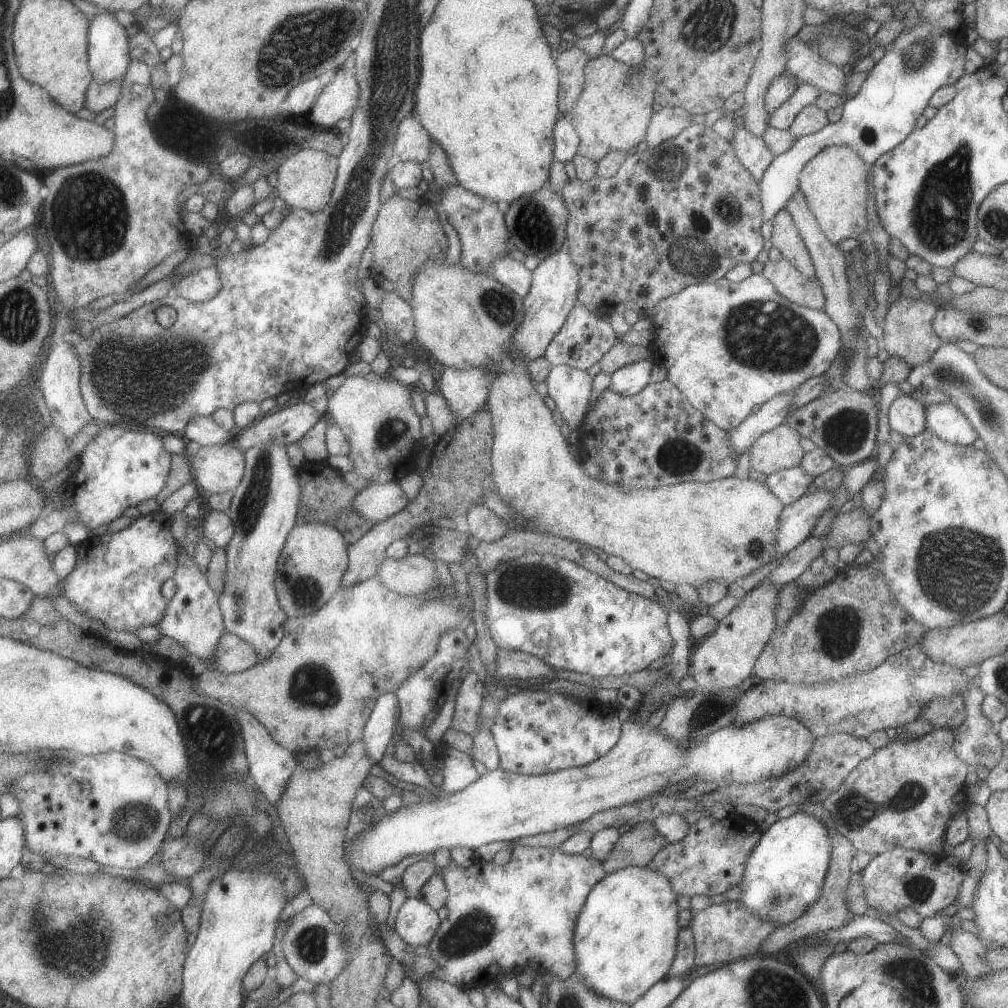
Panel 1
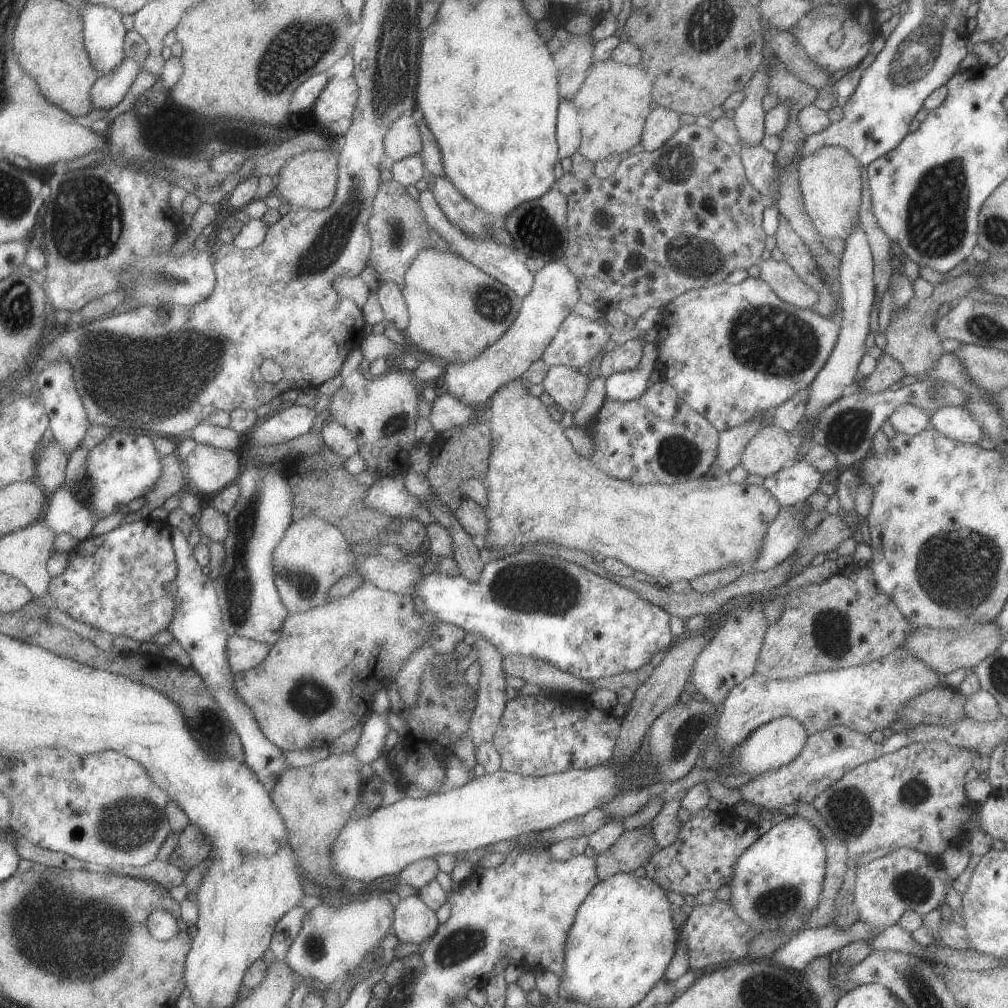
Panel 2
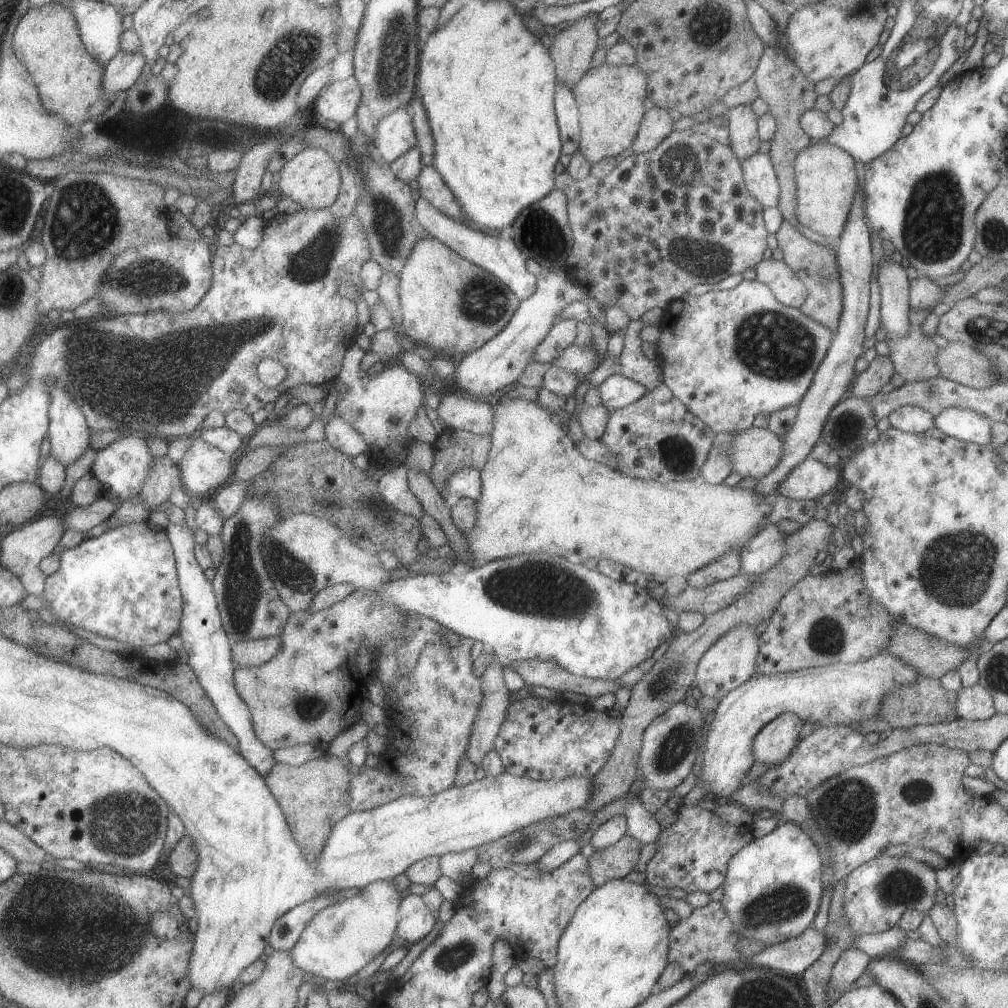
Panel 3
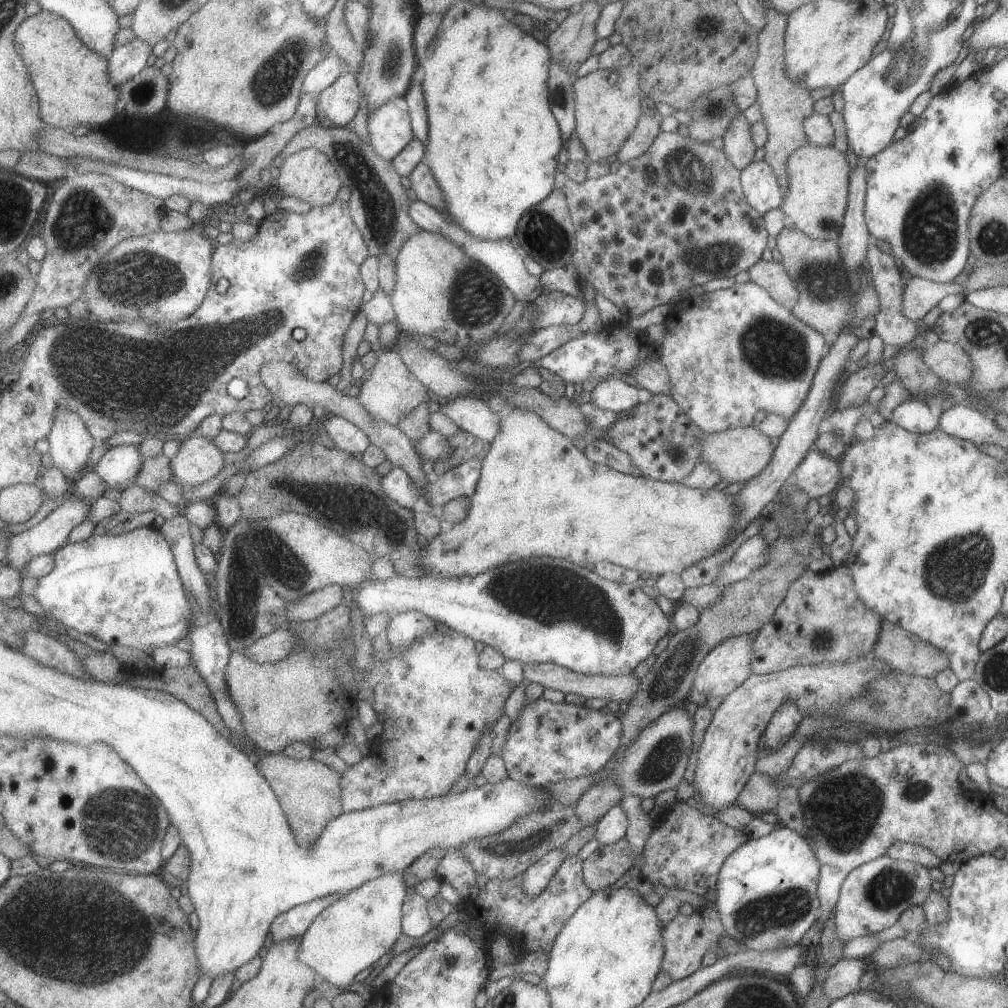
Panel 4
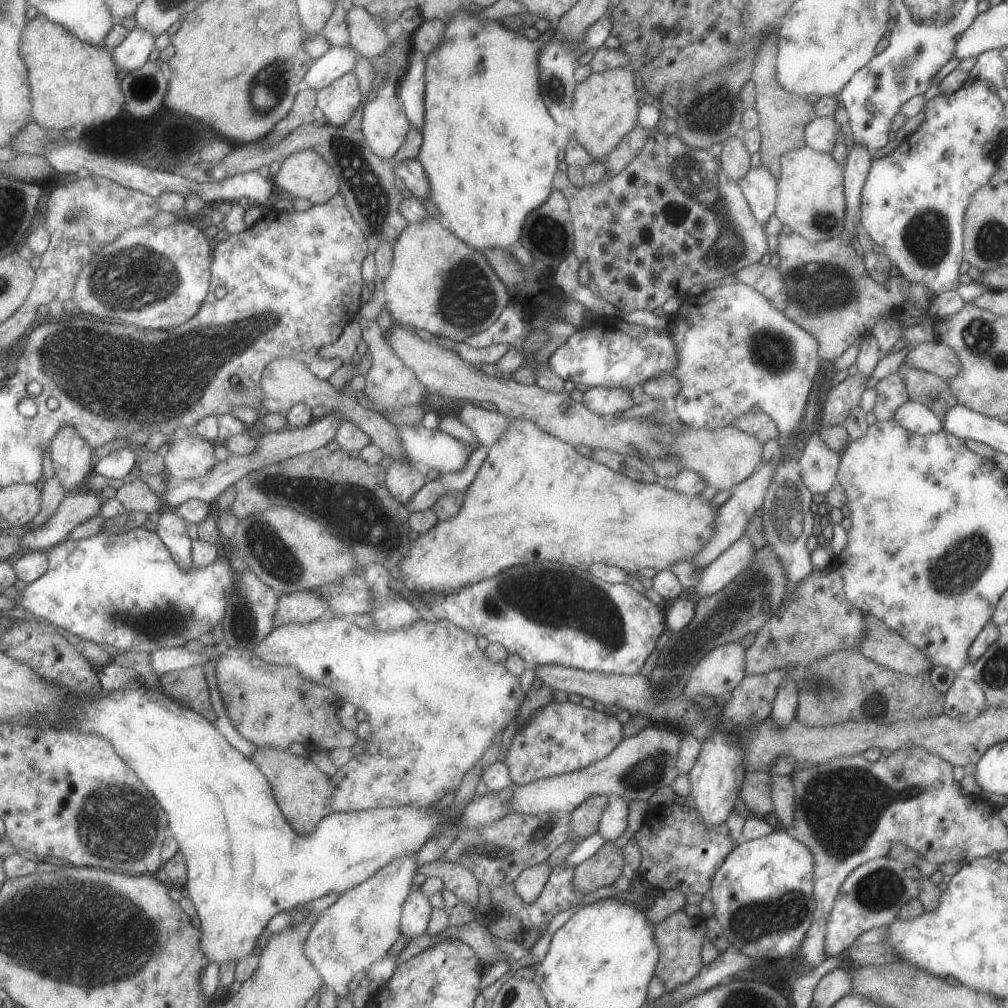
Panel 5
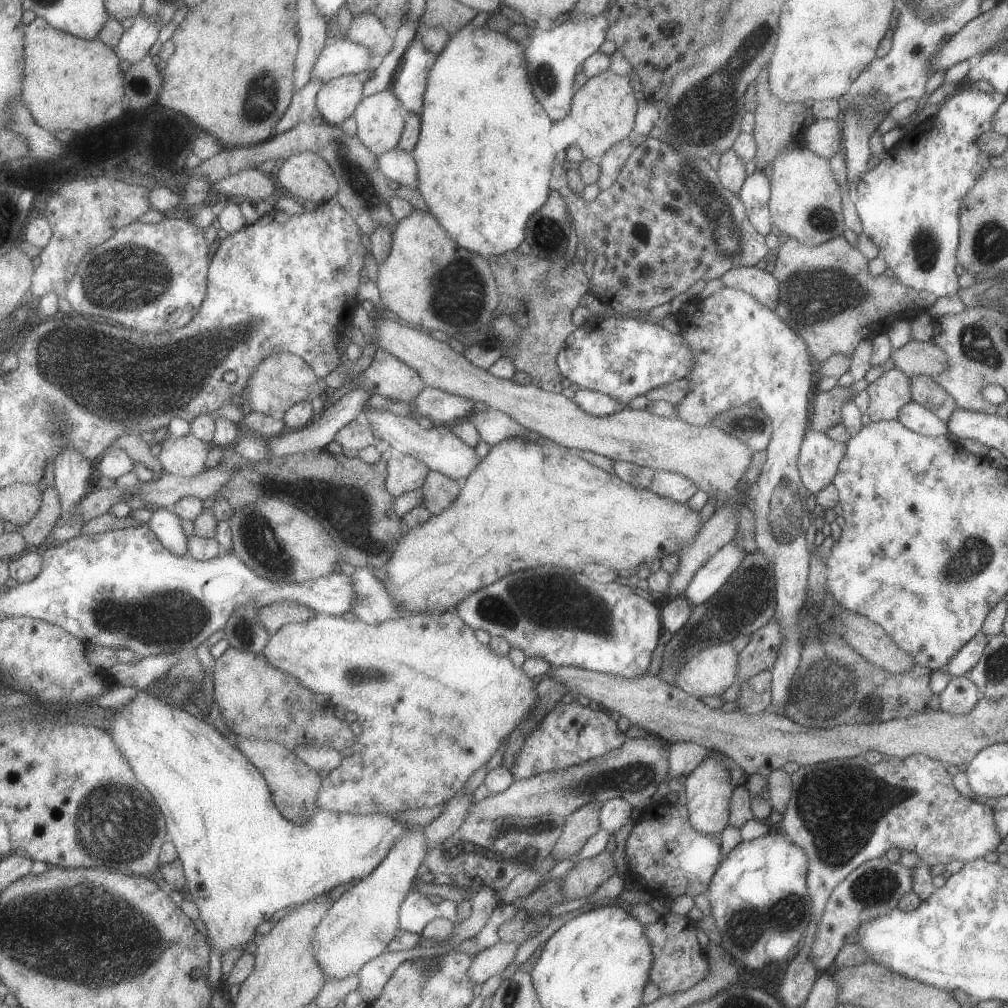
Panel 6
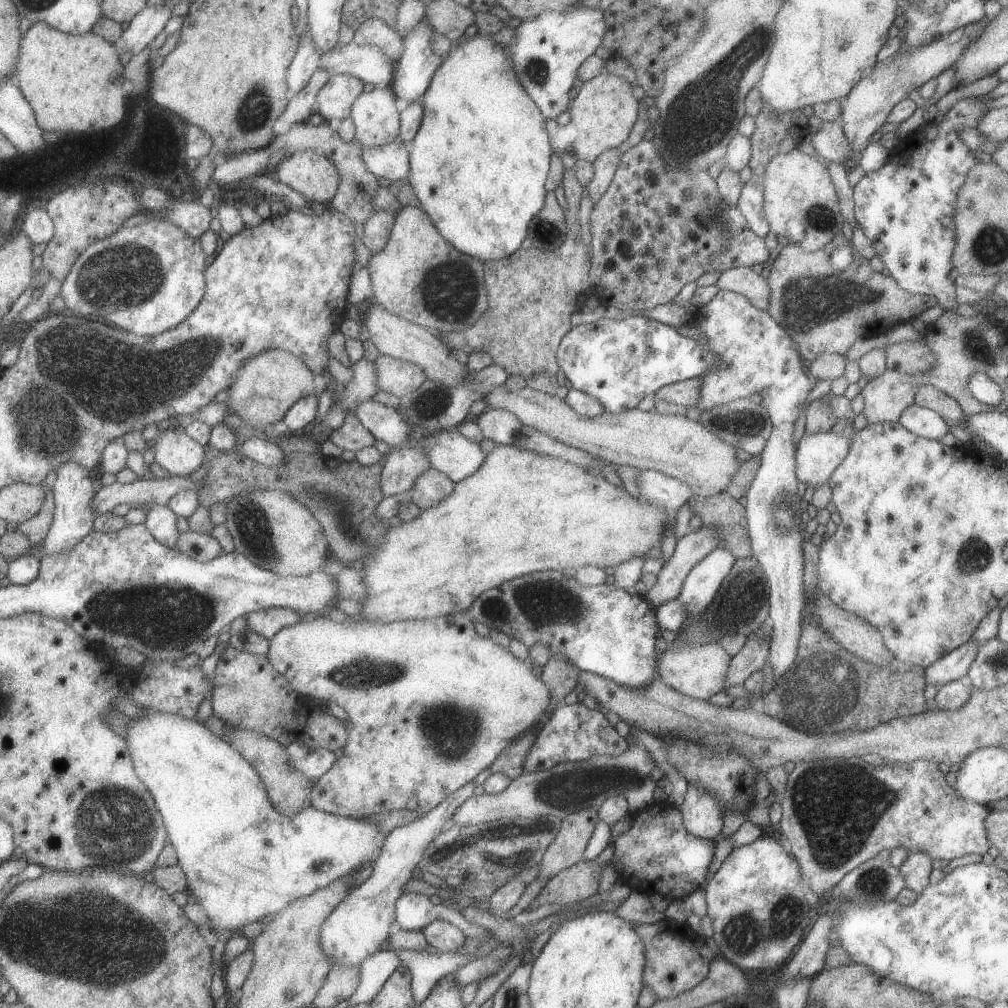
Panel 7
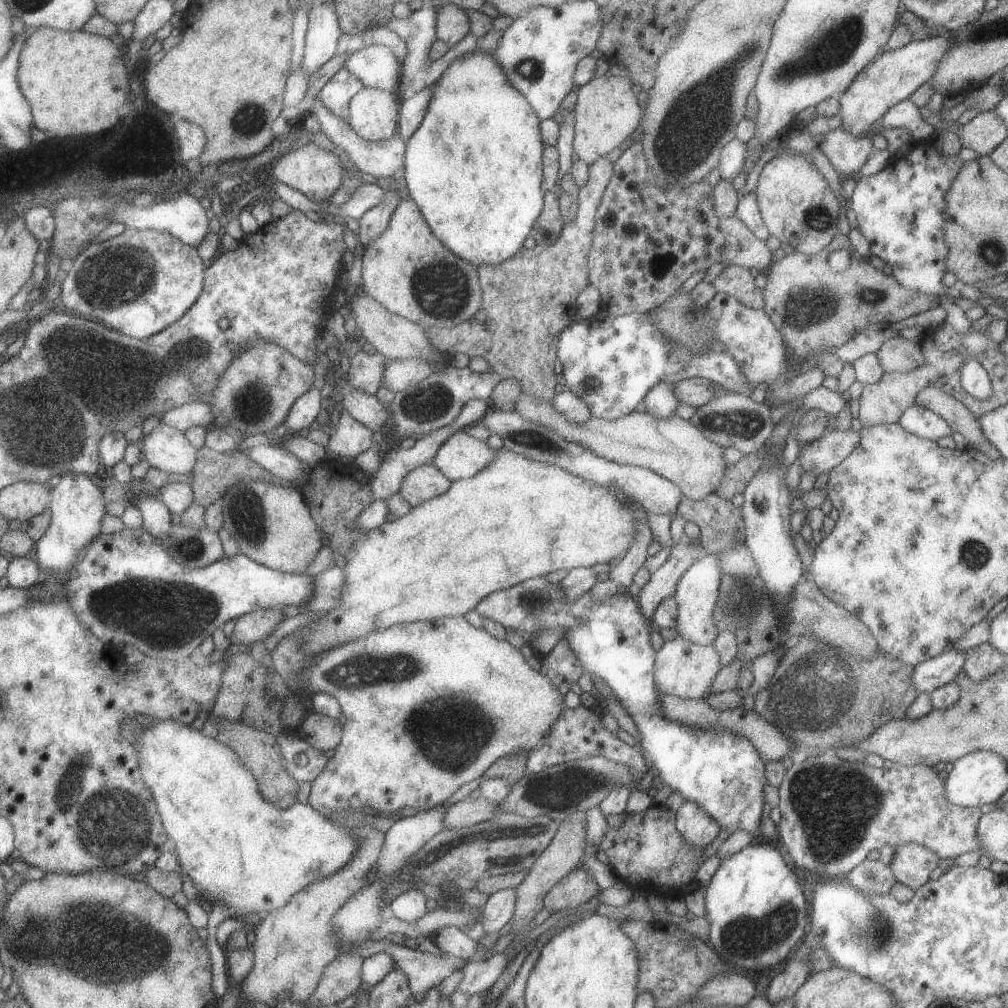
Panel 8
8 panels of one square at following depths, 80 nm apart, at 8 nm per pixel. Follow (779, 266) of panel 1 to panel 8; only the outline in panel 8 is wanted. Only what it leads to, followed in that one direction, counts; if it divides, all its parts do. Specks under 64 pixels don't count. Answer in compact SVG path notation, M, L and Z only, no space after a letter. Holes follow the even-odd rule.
M726 265L723 270L711 281L716 293L727 294L751 309L763 309L762 290L757 290L754 276L749 269Z

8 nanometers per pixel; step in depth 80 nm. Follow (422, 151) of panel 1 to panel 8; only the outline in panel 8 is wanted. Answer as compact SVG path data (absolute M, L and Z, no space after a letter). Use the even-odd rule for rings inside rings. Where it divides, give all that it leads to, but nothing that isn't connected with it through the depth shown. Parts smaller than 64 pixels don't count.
M362 87L349 100L349 127L363 140L391 139L398 131L399 99L397 94L382 89Z

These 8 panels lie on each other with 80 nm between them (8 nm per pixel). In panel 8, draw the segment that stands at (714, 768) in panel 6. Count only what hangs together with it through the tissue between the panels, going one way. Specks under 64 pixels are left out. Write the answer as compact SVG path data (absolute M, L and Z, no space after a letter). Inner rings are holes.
M685 800L675 812L675 828L685 844L703 850L718 835L719 826L697 804Z

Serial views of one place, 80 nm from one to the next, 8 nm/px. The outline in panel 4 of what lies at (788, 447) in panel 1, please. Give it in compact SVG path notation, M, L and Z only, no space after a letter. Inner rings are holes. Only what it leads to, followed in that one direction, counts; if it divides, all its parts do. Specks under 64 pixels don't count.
M755 427L727 429L720 433L704 434L701 441L700 460L705 461L719 476L720 480L746 483L761 472L773 456L771 439Z

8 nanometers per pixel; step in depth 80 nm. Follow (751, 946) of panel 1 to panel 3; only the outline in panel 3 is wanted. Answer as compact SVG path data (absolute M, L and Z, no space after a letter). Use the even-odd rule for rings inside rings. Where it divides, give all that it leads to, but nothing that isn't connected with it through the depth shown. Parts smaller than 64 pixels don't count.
M709 901L701 908L692 908L688 918L679 919L671 926L668 934L668 963L674 962L683 974L691 974L703 962L717 965L737 960L741 957L736 947L739 939L743 938L728 920L720 901Z

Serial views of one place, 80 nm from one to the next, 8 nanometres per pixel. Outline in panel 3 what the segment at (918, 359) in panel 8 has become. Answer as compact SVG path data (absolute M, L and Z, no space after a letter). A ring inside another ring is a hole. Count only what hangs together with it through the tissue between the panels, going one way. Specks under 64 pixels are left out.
M950 341L943 349L938 348L936 365L943 378L972 389L986 389L998 380L992 362L963 343Z

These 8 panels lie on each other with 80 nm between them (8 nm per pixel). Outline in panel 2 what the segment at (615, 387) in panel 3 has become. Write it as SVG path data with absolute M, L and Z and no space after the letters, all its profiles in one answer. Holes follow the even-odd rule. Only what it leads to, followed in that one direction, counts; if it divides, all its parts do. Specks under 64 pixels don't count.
M646 343L639 364L631 370L614 372L605 378L607 399L625 402L637 398L649 385L649 374L654 369L658 355L655 343Z

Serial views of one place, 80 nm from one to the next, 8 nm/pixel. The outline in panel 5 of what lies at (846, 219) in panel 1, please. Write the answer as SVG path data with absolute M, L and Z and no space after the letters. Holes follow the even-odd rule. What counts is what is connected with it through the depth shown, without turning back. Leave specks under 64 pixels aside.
M805 146L780 156L778 191L774 215L783 226L800 234L807 242L823 242L841 238L844 230L844 188L842 167L829 152Z

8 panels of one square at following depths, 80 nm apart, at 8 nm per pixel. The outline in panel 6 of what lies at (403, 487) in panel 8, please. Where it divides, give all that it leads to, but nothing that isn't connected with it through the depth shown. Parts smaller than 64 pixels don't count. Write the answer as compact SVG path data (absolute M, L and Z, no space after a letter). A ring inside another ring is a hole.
M429 471L420 489L422 505L432 515L441 514L442 510L453 504L459 491L459 483L437 471Z

